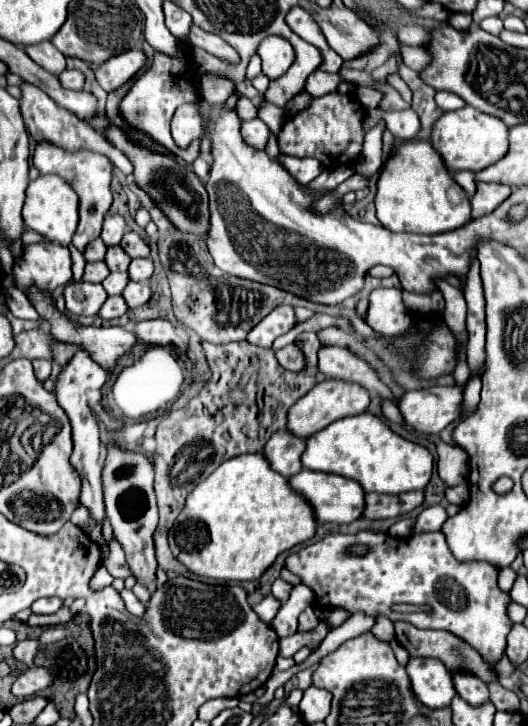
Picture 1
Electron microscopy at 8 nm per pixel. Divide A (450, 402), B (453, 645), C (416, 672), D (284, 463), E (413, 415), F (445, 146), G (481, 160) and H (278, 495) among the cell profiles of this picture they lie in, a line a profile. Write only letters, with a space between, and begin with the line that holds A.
A E
B
C
D
F G
H

